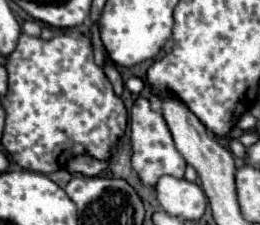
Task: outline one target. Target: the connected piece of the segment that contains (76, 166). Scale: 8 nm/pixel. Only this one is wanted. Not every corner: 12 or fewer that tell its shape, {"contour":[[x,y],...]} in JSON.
{"contour":[[76,156],[66,168],[70,174],[98,176],[108,160]]}

